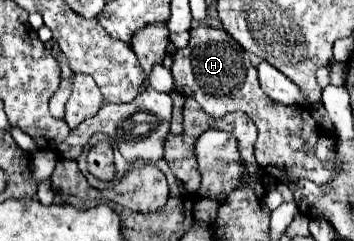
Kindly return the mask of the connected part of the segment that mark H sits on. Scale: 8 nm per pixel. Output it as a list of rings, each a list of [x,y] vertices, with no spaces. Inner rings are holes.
[[[199,23],[197,27],[189,29],[189,33],[189,45],[185,49],[175,51],[173,55],[171,73],[175,79],[175,89],[185,97],[195,99],[201,109],[213,119],[225,117],[231,111],[247,113],[257,123],[259,137],[255,143],[255,157],[267,173],[279,171],[277,177],[281,181],[307,177],[319,187],[327,185],[337,175],[337,171],[323,167],[323,163],[311,155],[311,147],[317,135],[321,133],[319,125],[311,115],[311,109],[285,107],[275,101],[269,101],[269,97],[265,97],[259,87],[257,69],[251,63],[249,55],[225,29]]]

